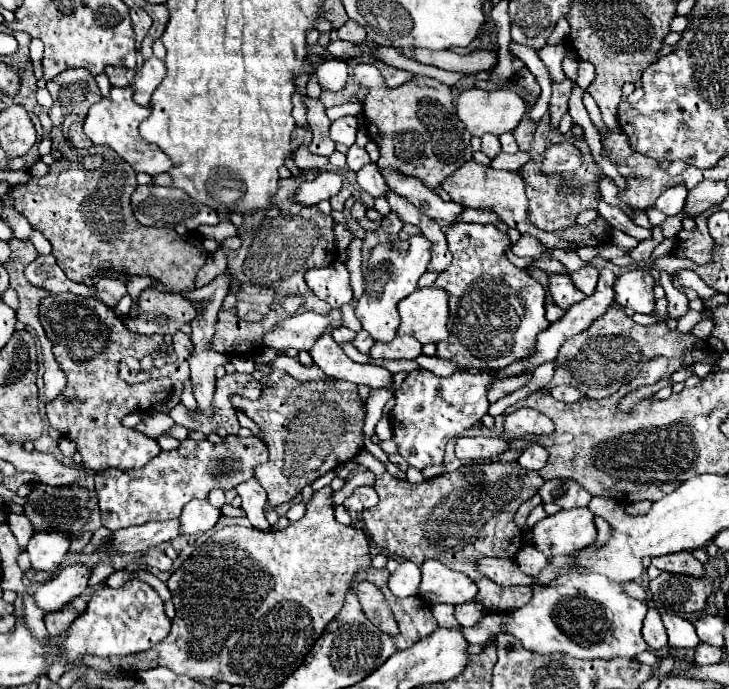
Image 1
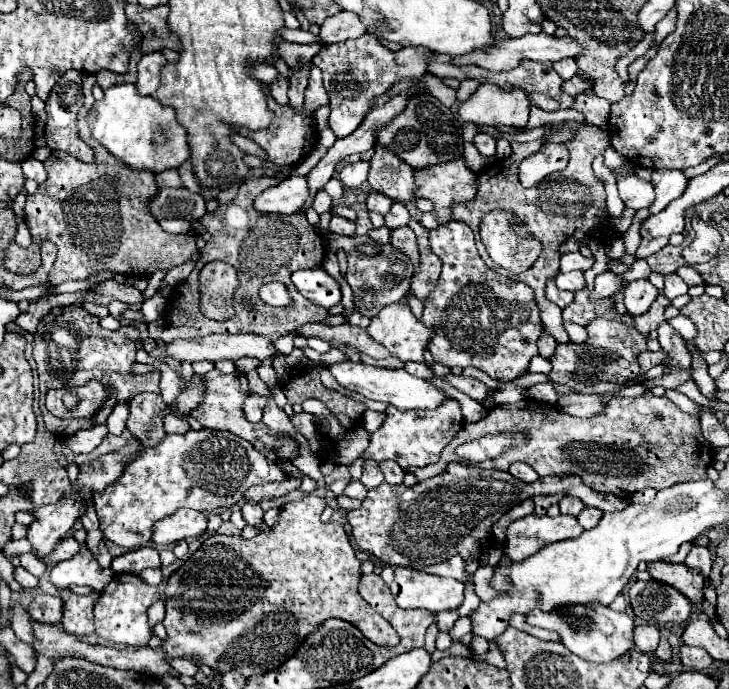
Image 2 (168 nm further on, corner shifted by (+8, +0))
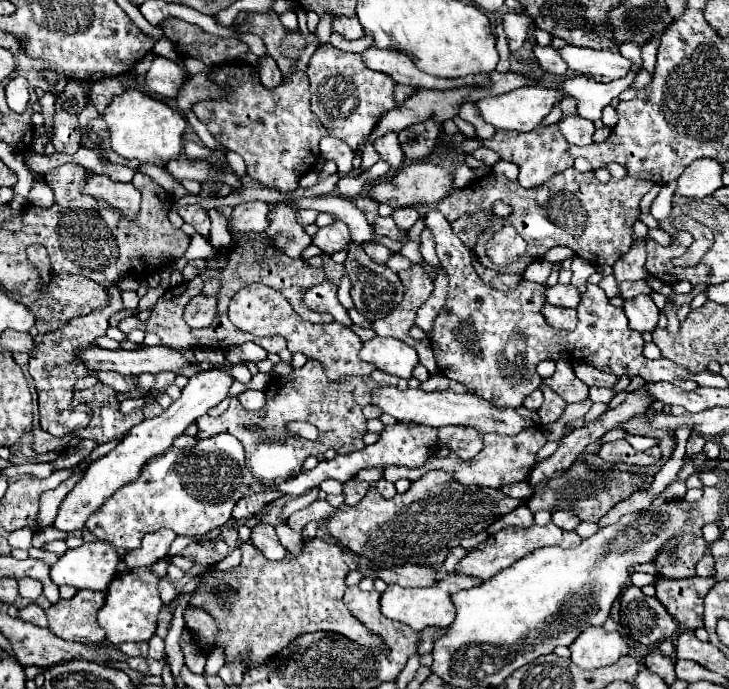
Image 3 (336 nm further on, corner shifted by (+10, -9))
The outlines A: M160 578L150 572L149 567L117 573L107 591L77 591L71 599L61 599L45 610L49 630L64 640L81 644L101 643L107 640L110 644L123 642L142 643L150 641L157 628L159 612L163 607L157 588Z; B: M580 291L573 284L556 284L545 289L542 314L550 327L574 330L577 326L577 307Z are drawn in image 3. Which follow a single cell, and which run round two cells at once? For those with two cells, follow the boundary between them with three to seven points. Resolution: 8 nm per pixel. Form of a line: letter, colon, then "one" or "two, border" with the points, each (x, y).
A: two, border (105, 593), (103, 604), (96, 614), (97, 624), (105, 634), (105, 639)
B: two, border (545, 301), (554, 305), (576, 309)

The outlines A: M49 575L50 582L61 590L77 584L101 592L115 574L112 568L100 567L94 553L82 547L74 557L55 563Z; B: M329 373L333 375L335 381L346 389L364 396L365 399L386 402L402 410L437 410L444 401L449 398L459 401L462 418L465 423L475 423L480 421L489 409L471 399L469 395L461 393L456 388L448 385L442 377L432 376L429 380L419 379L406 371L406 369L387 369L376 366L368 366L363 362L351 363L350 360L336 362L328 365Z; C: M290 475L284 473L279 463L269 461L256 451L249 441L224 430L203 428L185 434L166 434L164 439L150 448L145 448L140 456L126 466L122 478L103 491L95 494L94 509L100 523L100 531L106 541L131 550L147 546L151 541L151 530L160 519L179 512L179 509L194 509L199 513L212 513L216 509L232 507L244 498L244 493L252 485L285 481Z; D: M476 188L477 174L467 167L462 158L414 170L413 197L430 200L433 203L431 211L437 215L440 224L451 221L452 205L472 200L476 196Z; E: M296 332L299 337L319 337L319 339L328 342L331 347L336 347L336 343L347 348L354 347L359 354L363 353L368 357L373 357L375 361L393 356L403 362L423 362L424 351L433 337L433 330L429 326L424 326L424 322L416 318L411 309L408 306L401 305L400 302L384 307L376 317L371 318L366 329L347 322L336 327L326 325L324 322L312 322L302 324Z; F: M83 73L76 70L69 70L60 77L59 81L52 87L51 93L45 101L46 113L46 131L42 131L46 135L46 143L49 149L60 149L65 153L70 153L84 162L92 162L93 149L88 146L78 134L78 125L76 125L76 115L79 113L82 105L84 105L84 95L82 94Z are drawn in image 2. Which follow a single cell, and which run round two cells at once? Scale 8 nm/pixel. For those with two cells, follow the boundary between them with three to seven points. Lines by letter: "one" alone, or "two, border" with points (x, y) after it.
A: one
B: two, border (426, 380), (435, 384), (449, 397)
C: one
D: one
E: two, border (366, 329), (365, 331), (391, 355)
F: one

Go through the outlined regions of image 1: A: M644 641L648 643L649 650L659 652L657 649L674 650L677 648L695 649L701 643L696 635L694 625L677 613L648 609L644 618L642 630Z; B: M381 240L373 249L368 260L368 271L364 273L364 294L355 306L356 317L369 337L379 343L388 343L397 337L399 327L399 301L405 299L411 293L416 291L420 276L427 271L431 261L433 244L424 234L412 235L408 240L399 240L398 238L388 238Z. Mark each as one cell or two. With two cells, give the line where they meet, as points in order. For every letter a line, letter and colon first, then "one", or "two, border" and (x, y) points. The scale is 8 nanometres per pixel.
A: two, border (661, 611), (660, 617), (667, 634), (668, 648)
B: one

